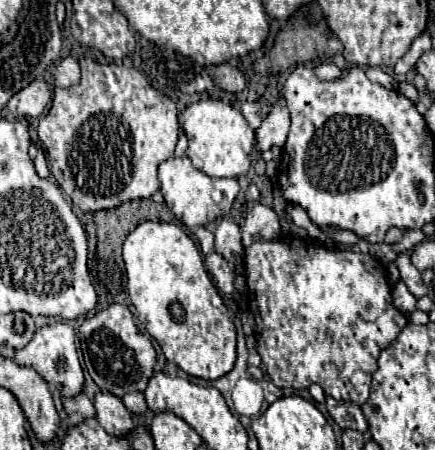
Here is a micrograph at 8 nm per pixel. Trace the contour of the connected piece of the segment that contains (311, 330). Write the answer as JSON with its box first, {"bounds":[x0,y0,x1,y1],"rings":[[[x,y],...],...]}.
{"bounds":[245,239,409,405],"rings":[[[259,239],[245,249],[245,271],[249,309],[257,323],[257,353],[273,385],[309,389],[317,383],[335,399],[363,405],[369,397],[379,351],[393,343],[409,323],[405,313],[399,309],[395,313],[385,265],[367,253],[327,249],[311,239]]]}

